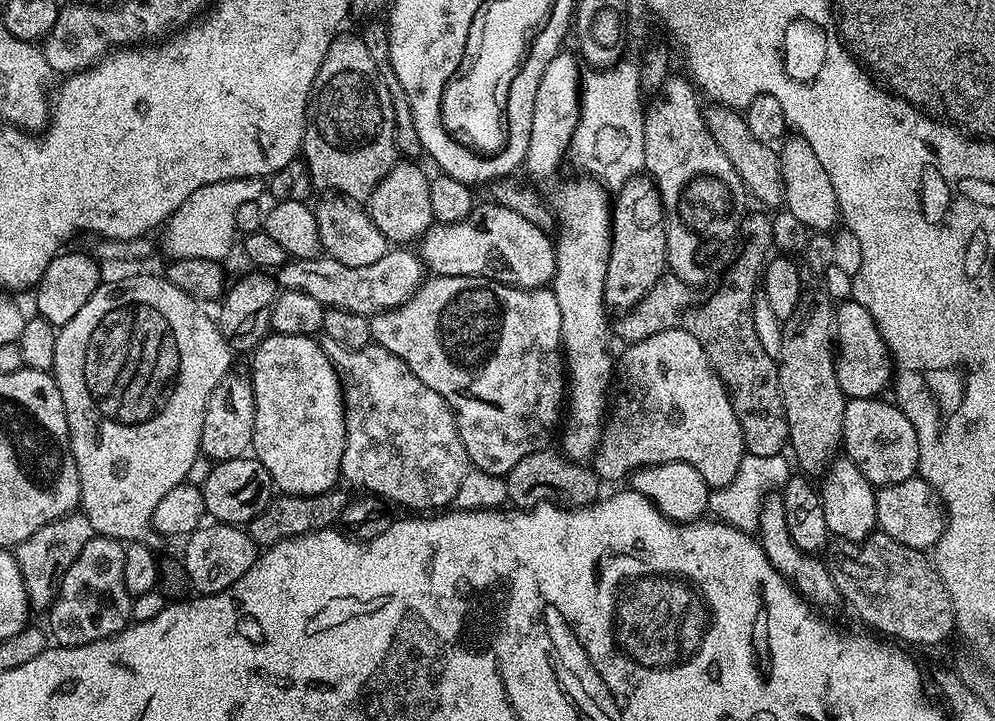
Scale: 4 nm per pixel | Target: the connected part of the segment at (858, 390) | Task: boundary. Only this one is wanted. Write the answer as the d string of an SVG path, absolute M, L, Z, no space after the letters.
M854 299L843 301L836 309L836 377L838 386L842 386L848 400L871 400L879 397L884 387L894 380L892 353L874 318L870 318L870 310Z

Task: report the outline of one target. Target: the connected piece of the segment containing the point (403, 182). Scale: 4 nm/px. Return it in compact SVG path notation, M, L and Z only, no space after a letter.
M398 162L366 201L368 216L392 246L412 246L434 221L430 208L430 176L416 162Z

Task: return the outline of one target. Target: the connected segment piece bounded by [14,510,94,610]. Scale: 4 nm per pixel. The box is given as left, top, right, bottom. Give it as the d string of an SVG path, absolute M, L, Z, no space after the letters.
M77 510L42 526L42 530L34 530L30 538L16 545L14 555L22 574L22 582L26 586L29 605L33 609L47 610L52 607L66 570L74 566L74 558L82 554L82 546L86 546L86 542L90 542L93 535L90 518L86 518L83 511Z

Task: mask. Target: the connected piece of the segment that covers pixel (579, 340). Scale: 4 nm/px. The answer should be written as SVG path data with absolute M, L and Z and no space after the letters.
M580 179L584 180L566 181L553 196L550 196L550 204L555 211L558 225L558 235L554 240L556 277L552 280L550 287L558 298L558 310L562 313L560 342L562 355L566 361L566 423L563 425L565 428L562 452L573 462L588 462L597 455L600 447L606 413L610 408L610 389L614 384L614 352L612 356L614 328L610 320L608 324L609 313L606 311L604 302L607 264L612 246L612 214L610 198L608 202L607 196L609 193L595 179Z

